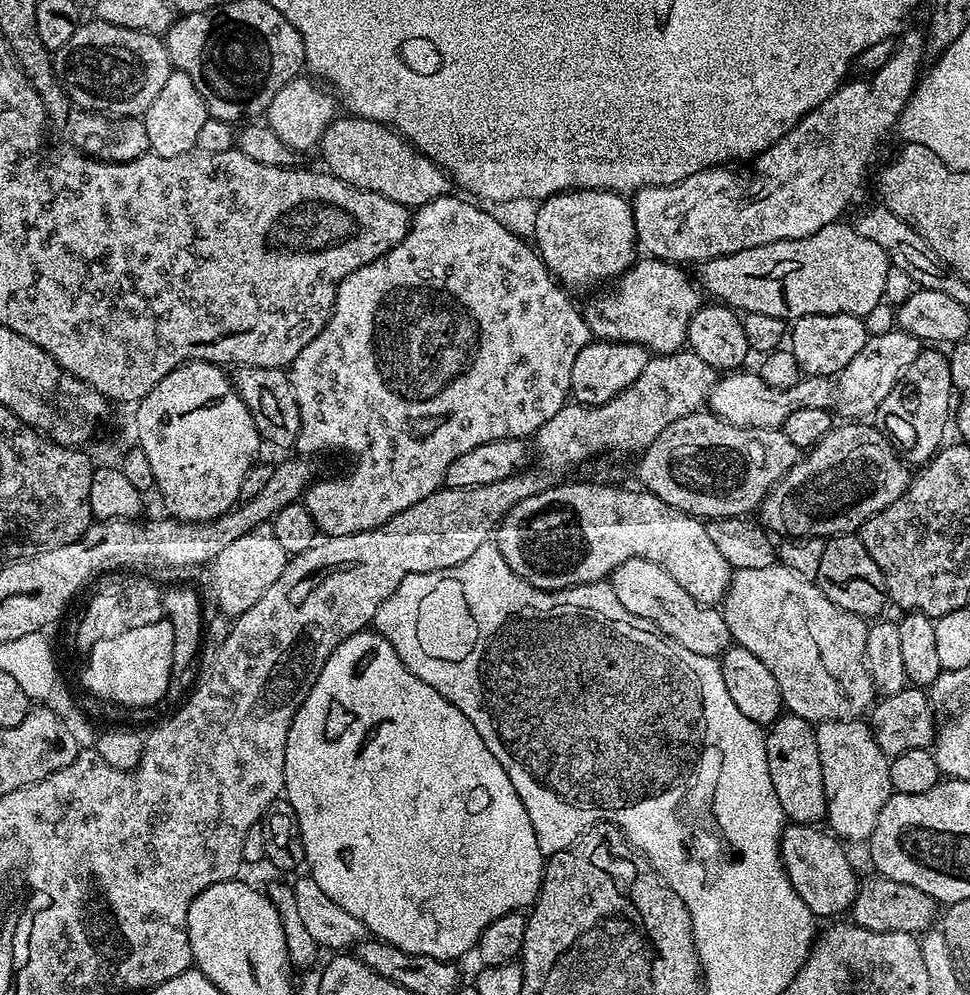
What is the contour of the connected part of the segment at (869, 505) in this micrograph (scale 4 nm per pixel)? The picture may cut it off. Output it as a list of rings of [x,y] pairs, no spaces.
[[[868,422],[840,423],[807,449],[806,455],[764,495],[762,524],[768,532],[798,536],[794,538],[852,534],[908,489],[909,465],[879,427],[871,428]]]

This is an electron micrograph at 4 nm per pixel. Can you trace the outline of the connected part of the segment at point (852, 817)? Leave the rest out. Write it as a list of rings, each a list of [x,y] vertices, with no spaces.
[[[863,719],[822,720],[815,729],[818,762],[822,762],[827,827],[841,841],[867,841],[872,835],[879,810],[893,793],[889,757],[874,742],[871,727]]]

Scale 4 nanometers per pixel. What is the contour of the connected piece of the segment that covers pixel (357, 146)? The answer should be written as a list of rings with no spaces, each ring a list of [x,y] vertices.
[[[351,114],[337,115],[322,134],[319,152],[324,159],[323,167],[331,175],[364,192],[382,194],[382,198],[390,198],[409,210],[420,208],[429,198],[430,162],[426,162],[426,155],[384,124]]]

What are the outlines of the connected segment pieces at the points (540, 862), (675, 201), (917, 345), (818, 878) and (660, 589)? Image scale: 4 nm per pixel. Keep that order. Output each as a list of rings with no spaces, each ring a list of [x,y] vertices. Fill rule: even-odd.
[[[375,630],[347,636],[332,651],[330,658],[326,658],[326,666],[322,666],[302,706],[298,706],[298,714],[294,714],[290,722],[290,734],[286,734],[283,795],[290,806],[294,806],[306,868],[314,882],[318,882],[318,886],[322,886],[327,896],[338,902],[342,910],[362,921],[375,939],[398,946],[398,950],[406,950],[406,954],[459,961],[459,956],[475,949],[482,930],[486,930],[490,922],[502,918],[502,914],[531,909],[539,896],[546,857],[538,846],[534,826],[530,826],[530,814],[526,814],[526,806],[522,806],[522,798],[518,798],[518,790],[514,790],[514,782],[510,782],[510,774],[506,774],[506,770],[502,770],[502,762],[490,754],[486,742],[482,742],[482,734],[474,730],[470,718],[466,718],[458,706],[442,698],[434,686],[426,686],[422,678],[410,674],[394,646],[390,646],[387,638]]]
[[[905,29],[896,44],[894,54],[881,70],[870,78],[852,80],[832,91],[830,98],[814,110],[810,110],[784,140],[778,141],[751,161],[752,173],[739,176],[728,166],[707,168],[690,174],[677,184],[663,184],[657,188],[643,188],[631,197],[636,238],[641,249],[649,257],[669,262],[713,260],[738,250],[750,250],[754,246],[766,246],[770,242],[806,238],[822,226],[830,226],[841,219],[852,195],[860,186],[866,166],[869,164],[880,140],[895,127],[901,110],[915,92],[920,76],[920,62],[924,59],[924,32]]]
[[[893,330],[886,334],[869,336],[866,346],[854,354],[850,366],[840,371],[834,380],[834,408],[844,418],[868,418],[876,411],[876,407],[894,390],[898,378],[914,362],[914,358],[922,350],[922,342],[917,336],[909,336],[907,332]]]
[[[787,823],[782,831],[782,835],[780,837],[780,858],[783,862],[784,866],[784,872],[787,874],[787,876],[790,878],[791,885],[794,886],[795,892],[798,894],[800,898],[804,901],[806,906],[808,906],[812,912],[813,917],[821,918],[820,916],[832,916],[828,918],[834,918],[837,916],[834,916],[842,911],[844,913],[851,907],[851,905],[854,902],[854,899],[857,894],[857,890],[859,888],[859,875],[856,876],[854,872],[853,866],[850,864],[849,860],[846,858],[845,852],[842,850],[841,847],[843,845],[841,844],[841,841],[831,833],[828,833],[827,831],[820,831],[823,829],[817,828],[815,825],[810,824],[794,824],[794,823]]]
[[[630,558],[613,570],[610,583],[614,594],[618,594],[618,602],[622,602],[630,614],[646,618],[658,626],[662,634],[674,638],[678,646],[686,646],[686,650],[694,654],[719,658],[733,643],[723,611],[719,607],[690,598],[690,594],[686,594],[686,590],[682,590],[682,586],[678,586],[678,582],[674,582],[674,578],[670,578],[670,574],[666,574],[660,564],[642,558]],[[683,612],[688,615],[685,620],[680,617]]]

